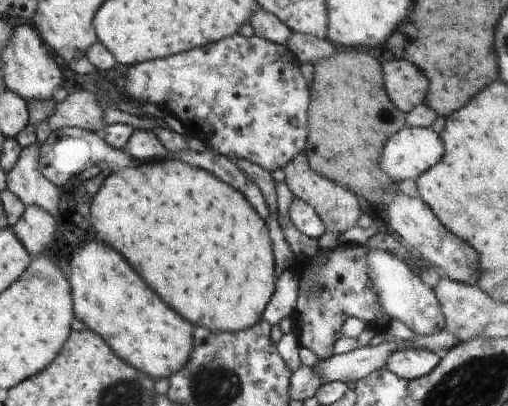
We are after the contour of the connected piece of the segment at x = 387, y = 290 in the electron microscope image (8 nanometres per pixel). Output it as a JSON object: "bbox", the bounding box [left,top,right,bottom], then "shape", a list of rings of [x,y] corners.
{"bbox":[365,248,445,336],"shape":[[[371,248],[365,260],[369,282],[377,294],[381,312],[387,314],[387,319],[395,318],[421,336],[437,334],[445,329],[445,318],[434,289],[421,282],[421,278],[403,260],[397,258],[395,254],[389,254],[387,248],[385,250]]]}

